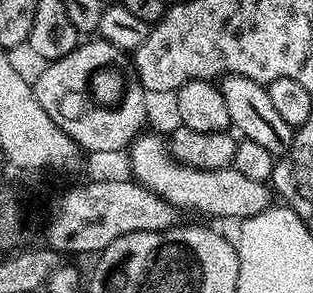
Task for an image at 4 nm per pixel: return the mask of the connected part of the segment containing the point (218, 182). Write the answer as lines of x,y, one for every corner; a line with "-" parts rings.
140,133
131,142
131,171
134,182
145,189
157,193
169,205
184,212
196,211
199,215
216,215
219,219
235,219
242,221
261,213
266,207
272,206
273,191
267,183
253,181
242,173
237,173
234,167
222,167
216,171
202,171
186,167
171,158
164,136

